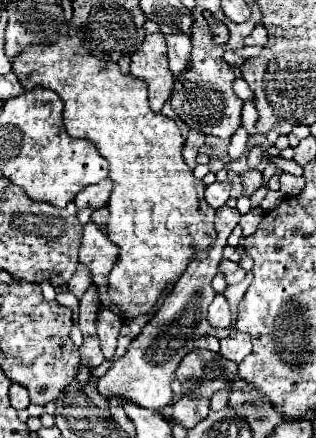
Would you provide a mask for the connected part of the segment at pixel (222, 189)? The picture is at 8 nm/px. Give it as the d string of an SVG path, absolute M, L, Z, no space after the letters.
M215 181L211 185L207 185L205 189L205 201L213 207L213 209L219 209L221 205L225 205L229 201L229 193L231 193L231 183L229 181Z

